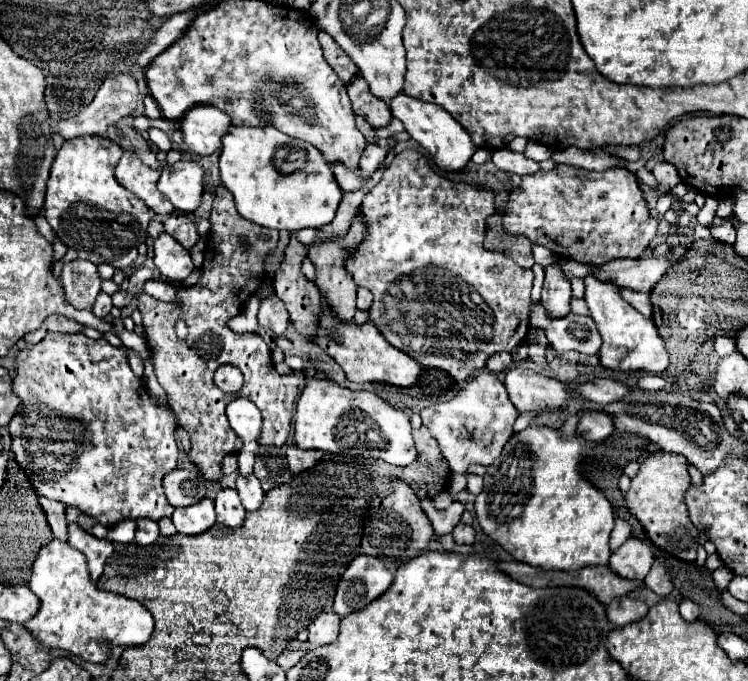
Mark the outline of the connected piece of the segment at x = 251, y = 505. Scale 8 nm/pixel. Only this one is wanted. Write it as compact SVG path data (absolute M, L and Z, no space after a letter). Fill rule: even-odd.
M254 474L250 476L238 476L236 480L236 492L240 494L242 506L250 512L250 510L258 510L262 500L264 500L264 492L258 484L258 478Z

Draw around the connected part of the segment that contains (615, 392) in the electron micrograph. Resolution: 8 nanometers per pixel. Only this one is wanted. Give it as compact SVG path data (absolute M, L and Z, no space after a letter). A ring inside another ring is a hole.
M596 378L592 382L584 382L576 388L584 398L596 402L596 404L610 404L614 400L620 400L622 396L626 396L626 392L630 392L630 388L626 388L620 382L614 380L604 380L604 378Z

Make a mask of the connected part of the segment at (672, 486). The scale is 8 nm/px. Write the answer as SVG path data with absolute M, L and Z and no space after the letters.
M656 452L654 456L648 456L642 464L638 474L632 478L630 490L624 496L628 512L642 524L648 540L664 550L666 554L684 560L694 562L696 560L696 538L698 530L694 524L690 524L690 518L686 516L686 504L684 494L686 488L690 488L690 476L686 458L670 452Z

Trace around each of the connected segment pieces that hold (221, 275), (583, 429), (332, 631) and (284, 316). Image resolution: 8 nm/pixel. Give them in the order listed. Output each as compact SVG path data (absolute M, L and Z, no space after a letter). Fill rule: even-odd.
M230 192L214 196L210 224L212 228L206 258L202 264L202 278L196 286L178 290L182 308L158 302L150 294L142 292L138 296L138 310L144 318L146 340L150 338L154 374L160 386L164 388L172 410L180 418L180 426L190 436L192 442L188 454L190 462L196 464L208 480L218 482L222 478L220 460L226 454L236 454L238 448L242 448L242 440L228 426L228 418L224 412L226 406L236 396L250 398L258 406L264 418L258 442L270 446L282 446L290 432L294 400L300 391L300 386L295 373L282 377L276 372L270 355L271 350L260 336L256 336L254 332L234 334L226 326L230 316L238 316L240 308L246 306L250 296L264 282L264 258L268 256L268 252L276 248L278 232L256 226L254 222L242 218L234 208ZM242 238L244 240L248 238L250 242L248 250L240 244ZM178 320L184 320L188 326L186 340L180 340L174 332ZM222 364L232 364L240 368L240 372L244 374L244 386L238 390L238 394L224 394L220 388L214 386L212 374Z
M604 412L582 414L576 428L576 434L588 442L606 440L612 432L614 432L614 420L610 420L610 416L606 416Z
M322 612L310 626L308 626L308 644L312 648L330 644L338 638L338 628L340 628L340 618L334 612Z
M278 296L274 298L266 298L260 302L260 310L258 310L258 322L266 328L270 328L276 336L282 336L286 326L288 326L288 312L286 306L278 300Z

